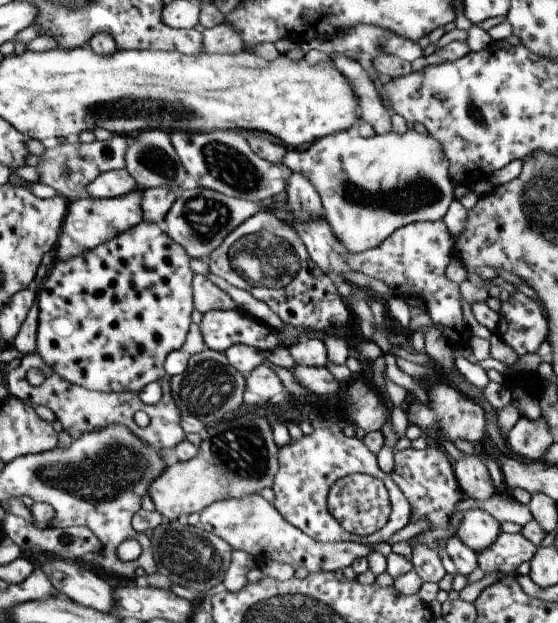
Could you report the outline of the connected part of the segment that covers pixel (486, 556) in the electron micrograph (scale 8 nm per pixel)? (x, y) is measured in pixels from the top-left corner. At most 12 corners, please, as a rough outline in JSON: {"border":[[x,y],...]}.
{"border":[[501,531],[476,553],[478,567],[499,581],[531,561],[537,548],[519,533]]}

